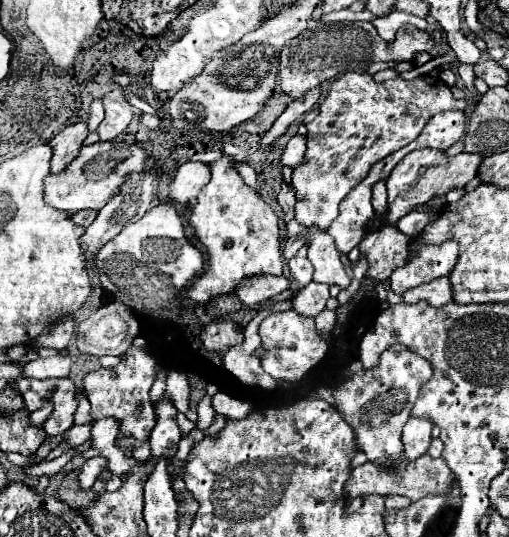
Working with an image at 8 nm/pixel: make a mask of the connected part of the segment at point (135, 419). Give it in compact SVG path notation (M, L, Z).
M130 346L122 362L114 368L98 368L84 378L84 394L92 404L92 418L106 418L112 416L120 422L120 436L118 436L118 446L126 456L132 454L134 446L140 446L150 438L152 426L156 424L156 414L150 404L150 388L156 380L156 360L146 348L136 348Z

